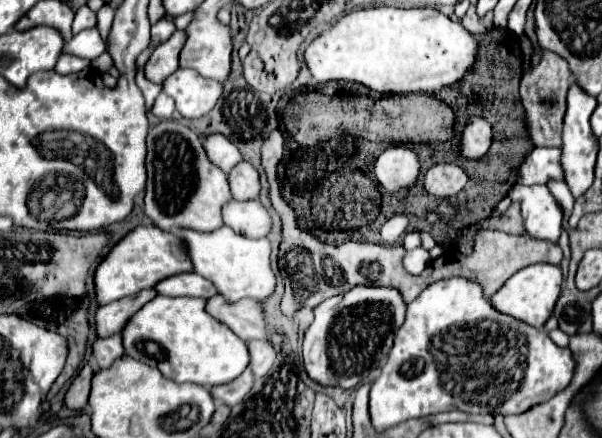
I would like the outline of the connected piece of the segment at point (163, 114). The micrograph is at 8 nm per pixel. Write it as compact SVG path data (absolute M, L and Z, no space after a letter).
M160 93L158 99L154 101L152 113L154 113L158 119L170 119L170 117L172 117L172 111L174 111L174 101L172 101L166 93Z

